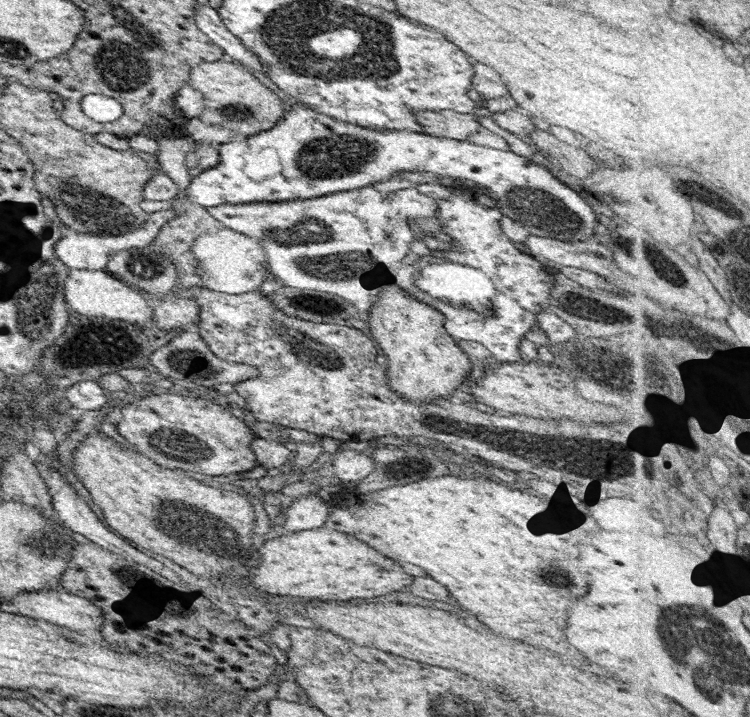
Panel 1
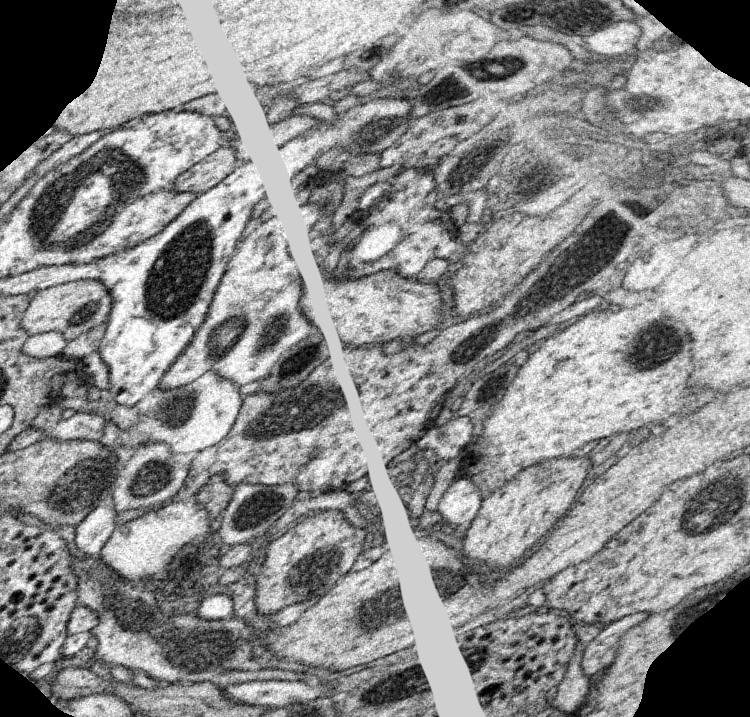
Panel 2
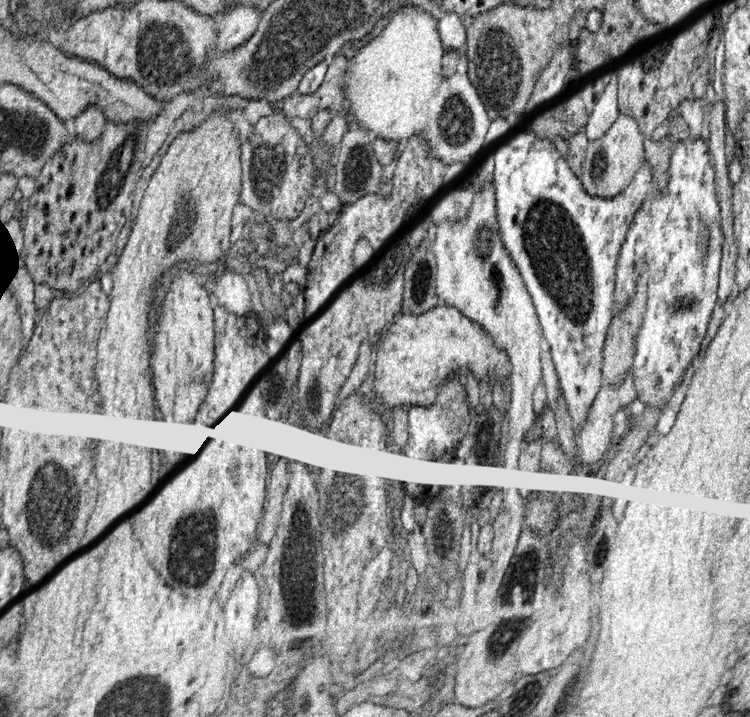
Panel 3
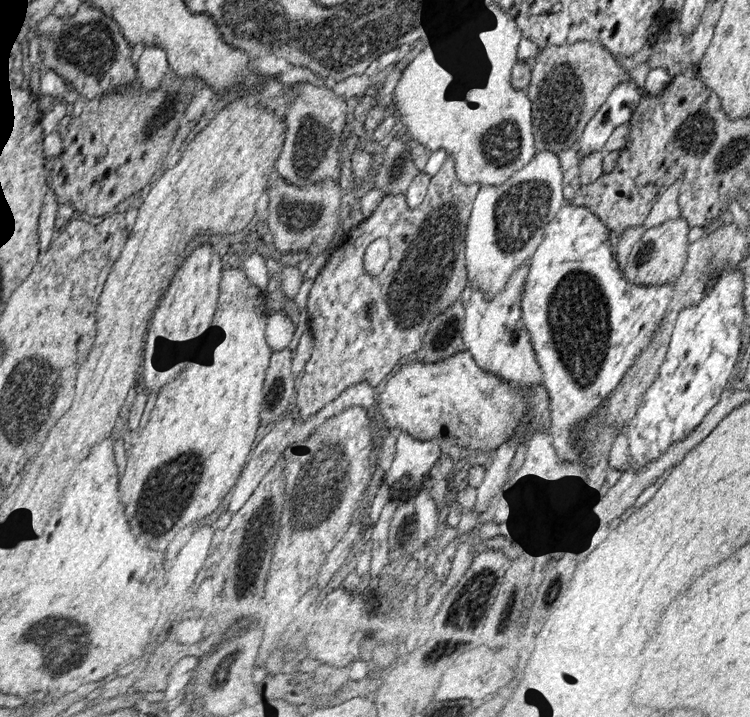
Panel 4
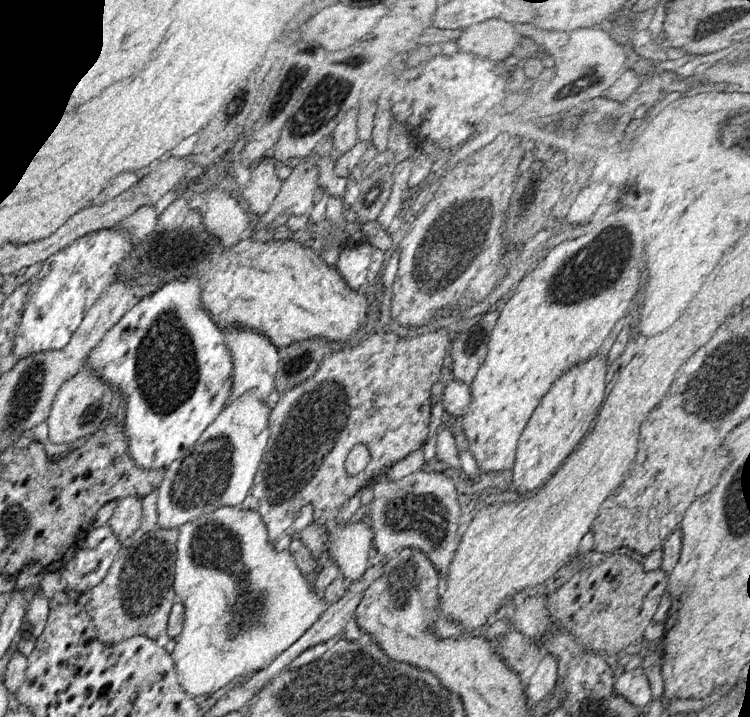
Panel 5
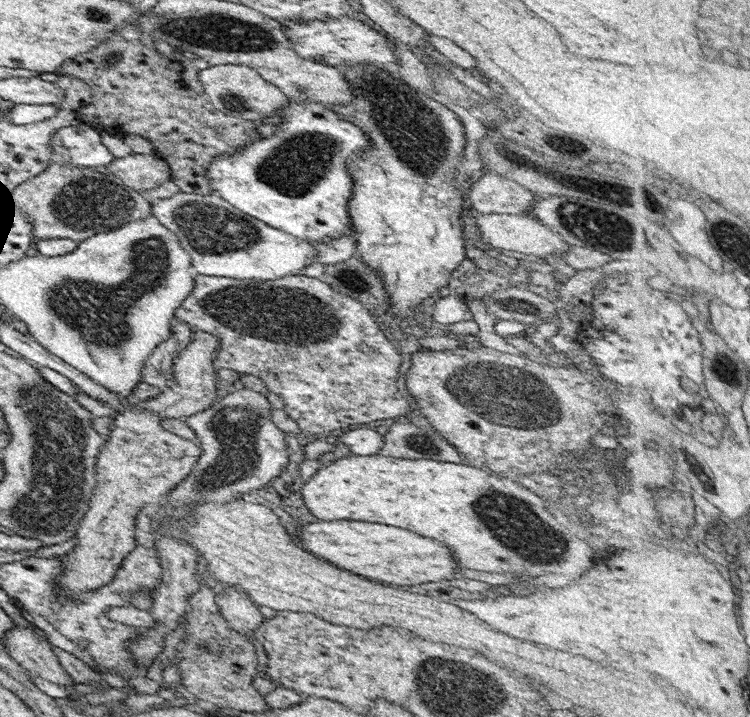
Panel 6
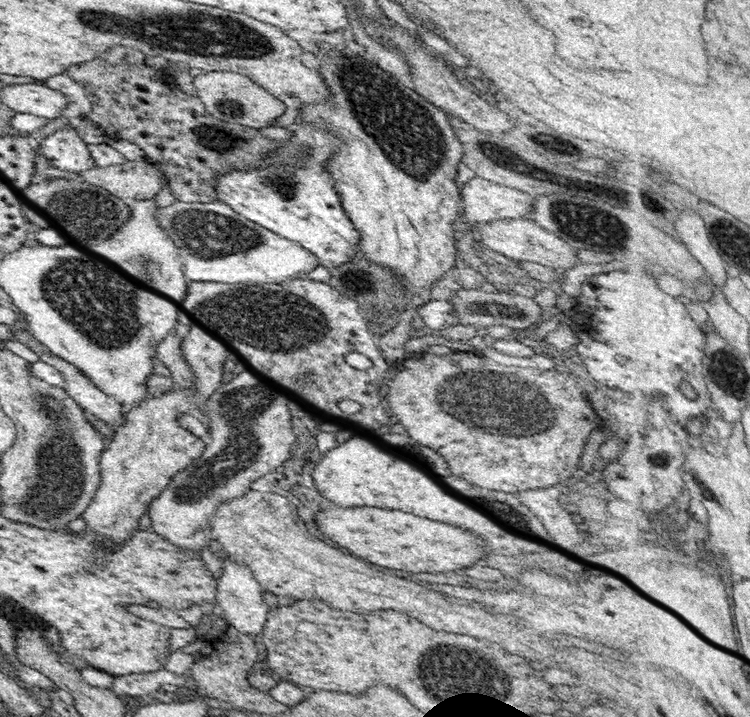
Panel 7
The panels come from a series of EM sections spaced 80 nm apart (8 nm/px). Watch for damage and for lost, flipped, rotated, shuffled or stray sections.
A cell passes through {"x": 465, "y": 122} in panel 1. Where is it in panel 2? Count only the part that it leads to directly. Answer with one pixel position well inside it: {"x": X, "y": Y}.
{"x": 198, "y": 179}

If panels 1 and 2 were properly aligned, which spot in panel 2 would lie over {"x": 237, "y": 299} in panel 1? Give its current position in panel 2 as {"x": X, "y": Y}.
{"x": 238, "y": 431}

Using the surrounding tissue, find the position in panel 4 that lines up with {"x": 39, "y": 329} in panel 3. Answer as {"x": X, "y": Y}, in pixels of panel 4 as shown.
{"x": 51, "y": 249}

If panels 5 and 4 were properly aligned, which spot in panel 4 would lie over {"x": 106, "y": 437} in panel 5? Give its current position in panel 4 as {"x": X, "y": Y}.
{"x": 625, "y": 233}

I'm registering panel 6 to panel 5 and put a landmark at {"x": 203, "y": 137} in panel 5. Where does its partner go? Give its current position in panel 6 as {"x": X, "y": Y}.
{"x": 534, "y": 127}

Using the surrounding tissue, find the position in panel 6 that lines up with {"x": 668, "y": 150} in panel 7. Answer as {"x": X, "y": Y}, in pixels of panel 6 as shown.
{"x": 670, "y": 147}

